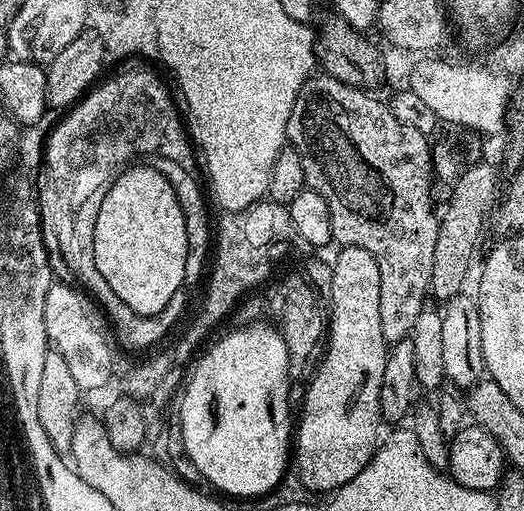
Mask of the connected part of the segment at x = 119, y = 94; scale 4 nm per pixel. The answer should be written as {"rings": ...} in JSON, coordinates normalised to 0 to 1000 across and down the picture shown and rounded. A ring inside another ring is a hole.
{"rings":[[[239,135],[218,151],[204,151],[191,162],[179,164],[170,180],[118,227],[126,229],[95,256],[94,278],[86,284],[86,309],[78,315],[78,348],[67,354],[67,384],[71,407],[78,411],[78,452],[88,481],[107,501],[109,495],[116,501],[118,515],[139,532],[137,548],[176,587],[179,581],[200,603],[200,613],[216,634],[214,658],[219,667],[223,658],[221,673],[237,675],[240,685],[258,687],[258,656],[281,656],[281,620],[263,620],[254,613],[250,601],[242,601],[235,585],[227,585],[227,577],[212,569],[212,554],[204,554],[204,546],[189,538],[189,523],[181,523],[181,436],[204,374],[223,356],[223,350],[210,341],[239,307],[239,292],[185,292],[185,252],[193,252],[185,237],[193,237],[193,229],[208,237],[208,221],[216,221],[216,237],[223,237],[223,213],[281,213],[273,205],[319,205],[315,194],[326,182],[307,160],[305,147],[292,135]]]}

